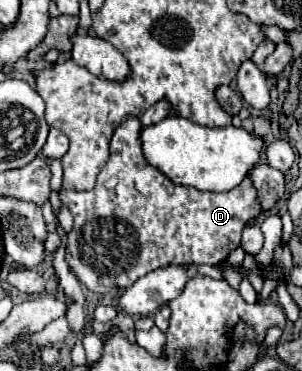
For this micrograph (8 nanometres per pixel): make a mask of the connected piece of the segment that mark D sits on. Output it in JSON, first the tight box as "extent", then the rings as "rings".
{"extent":[61,118,261,294],"rings":[[[127,118],[117,126],[111,138],[111,156],[105,168],[97,176],[97,184],[87,192],[61,190],[61,202],[69,206],[73,214],[73,232],[67,236],[67,252],[65,260],[75,276],[97,294],[105,294],[113,288],[125,290],[129,284],[135,284],[141,276],[153,272],[153,268],[161,268],[165,264],[179,262],[195,262],[195,264],[221,264],[231,250],[235,250],[241,242],[241,230],[245,224],[251,224],[259,218],[261,208],[257,200],[257,192],[247,176],[237,188],[221,194],[199,192],[191,186],[173,184],[161,170],[151,166],[141,150],[141,122],[139,118]]]}

